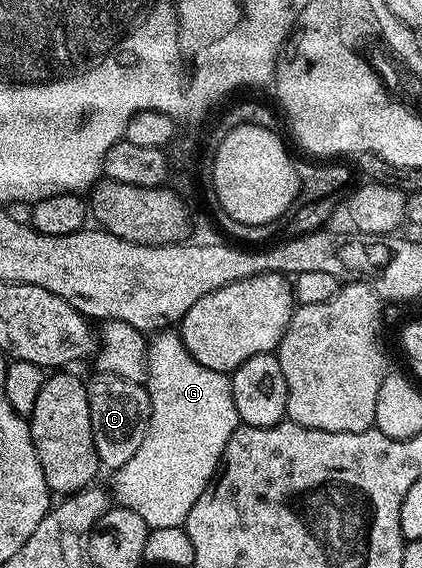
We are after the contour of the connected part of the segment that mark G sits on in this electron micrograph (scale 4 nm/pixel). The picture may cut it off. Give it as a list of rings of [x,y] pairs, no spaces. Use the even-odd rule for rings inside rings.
[[[174,329],[159,330],[149,340],[144,386],[150,394],[148,429],[144,433],[144,441],[140,441],[140,449],[136,449],[132,457],[128,457],[123,467],[113,472],[113,502],[119,507],[132,509],[132,513],[140,513],[147,528],[180,527],[185,524],[188,513],[192,513],[192,505],[200,501],[200,493],[204,493],[204,489],[219,474],[224,449],[234,430],[240,426],[236,401],[232,397],[229,378],[221,371],[213,371],[200,365],[200,361],[196,361],[196,357],[188,353],[181,334]]]

